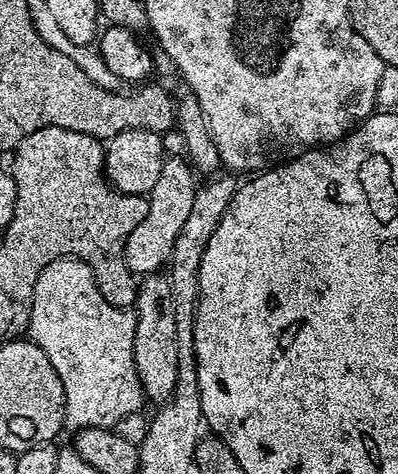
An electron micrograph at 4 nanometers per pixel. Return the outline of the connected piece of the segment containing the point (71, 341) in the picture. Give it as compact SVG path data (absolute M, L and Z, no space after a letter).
M72 257L56 259L39 273L29 310L28 338L47 353L47 361L55 365L55 373L59 373L59 381L63 381L65 427L73 427L74 432L88 427L116 428L119 417L127 417L127 413L135 413L143 407L143 392L133 352L137 316L132 310L116 307L108 298L101 299L97 287L100 287L99 280L84 261Z

